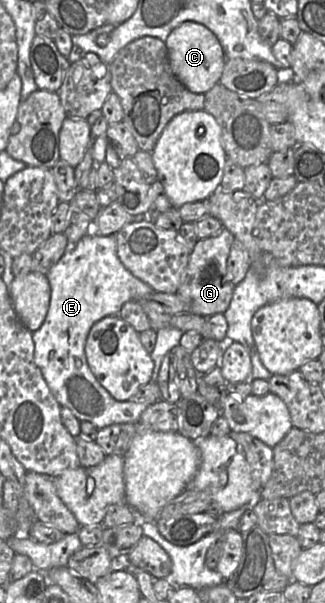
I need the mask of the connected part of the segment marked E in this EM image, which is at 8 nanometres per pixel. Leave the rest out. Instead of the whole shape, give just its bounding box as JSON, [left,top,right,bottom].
[32,232,155,430]

